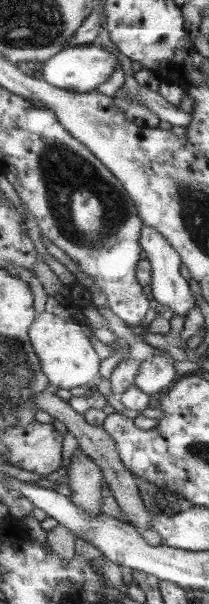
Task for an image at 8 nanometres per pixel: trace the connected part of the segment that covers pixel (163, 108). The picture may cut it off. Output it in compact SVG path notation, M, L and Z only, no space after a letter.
M128 74L125 76L124 86L126 86L127 96L133 99L134 103L139 103L151 112L154 112L160 118L160 121L168 122L170 125L184 127L192 123L190 113L183 112L179 107L167 102L164 96L161 96L158 91L152 92L150 88L140 86L133 75L130 76Z

